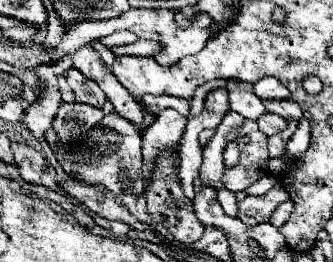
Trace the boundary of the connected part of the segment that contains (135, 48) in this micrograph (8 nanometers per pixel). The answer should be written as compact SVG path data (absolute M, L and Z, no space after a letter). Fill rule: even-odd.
M139 39L130 45L118 46L118 50L111 50L116 56L150 56L155 57L164 49L159 41Z

